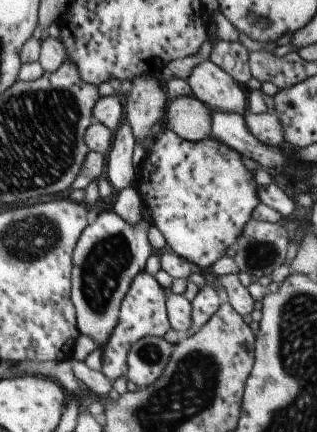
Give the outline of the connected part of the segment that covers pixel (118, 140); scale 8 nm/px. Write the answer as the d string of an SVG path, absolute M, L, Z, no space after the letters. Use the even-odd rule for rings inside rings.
M128 122L122 124L115 133L107 160L107 177L118 191L135 181L137 171L132 157L136 138L133 127Z

